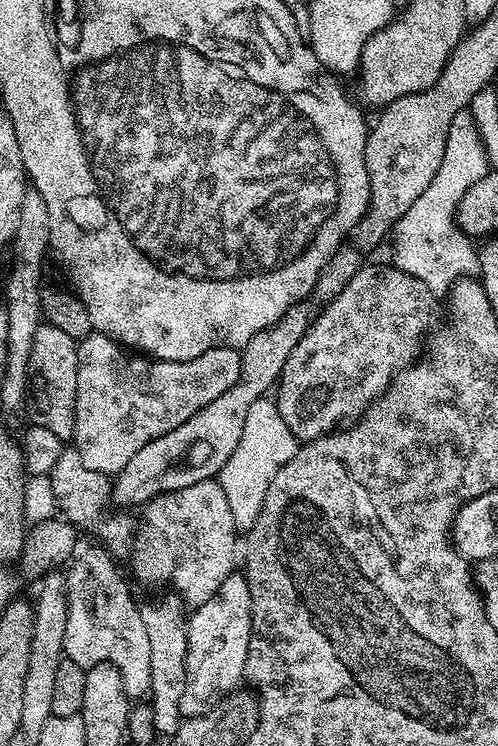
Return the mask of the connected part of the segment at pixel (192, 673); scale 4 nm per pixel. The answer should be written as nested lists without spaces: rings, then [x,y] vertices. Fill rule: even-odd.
[[[243,571],[231,572],[226,582],[218,586],[214,598],[195,608],[187,622],[186,691],[182,693],[180,714],[184,718],[207,716],[225,696],[237,691],[245,679],[246,654],[252,637],[252,603]]]

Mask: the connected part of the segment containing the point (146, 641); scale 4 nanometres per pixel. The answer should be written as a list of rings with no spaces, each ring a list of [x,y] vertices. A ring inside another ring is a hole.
[[[88,548],[82,552],[71,561],[66,572],[68,617],[64,655],[86,670],[102,662],[118,666],[124,676],[129,701],[139,701],[150,693],[150,638],[142,623],[140,604],[132,597],[110,553],[100,548]]]

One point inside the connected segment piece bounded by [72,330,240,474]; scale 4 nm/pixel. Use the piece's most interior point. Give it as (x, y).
(124, 400)

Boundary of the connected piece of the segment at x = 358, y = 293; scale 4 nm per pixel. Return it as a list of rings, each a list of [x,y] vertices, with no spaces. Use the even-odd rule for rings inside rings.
[[[368,262],[365,263],[363,268],[359,268],[354,274],[354,278],[350,278],[350,282],[346,282],[342,294],[334,297],[329,304],[323,305],[322,311],[308,327],[307,334],[300,339],[298,346],[294,346],[290,358],[286,358],[286,364],[282,366],[280,379],[274,389],[274,399],[278,414],[282,416],[282,422],[286,422],[286,426],[290,426],[290,430],[296,435],[297,441],[317,440],[319,436],[327,436],[329,432],[337,431],[341,426],[359,420],[360,415],[391,386],[392,379],[402,369],[412,367],[417,360],[421,359],[422,349],[426,344],[426,337],[433,331],[434,325],[437,323],[436,304],[438,304],[438,297],[431,293],[425,283],[393,267],[391,263],[372,264],[372,262]]]

